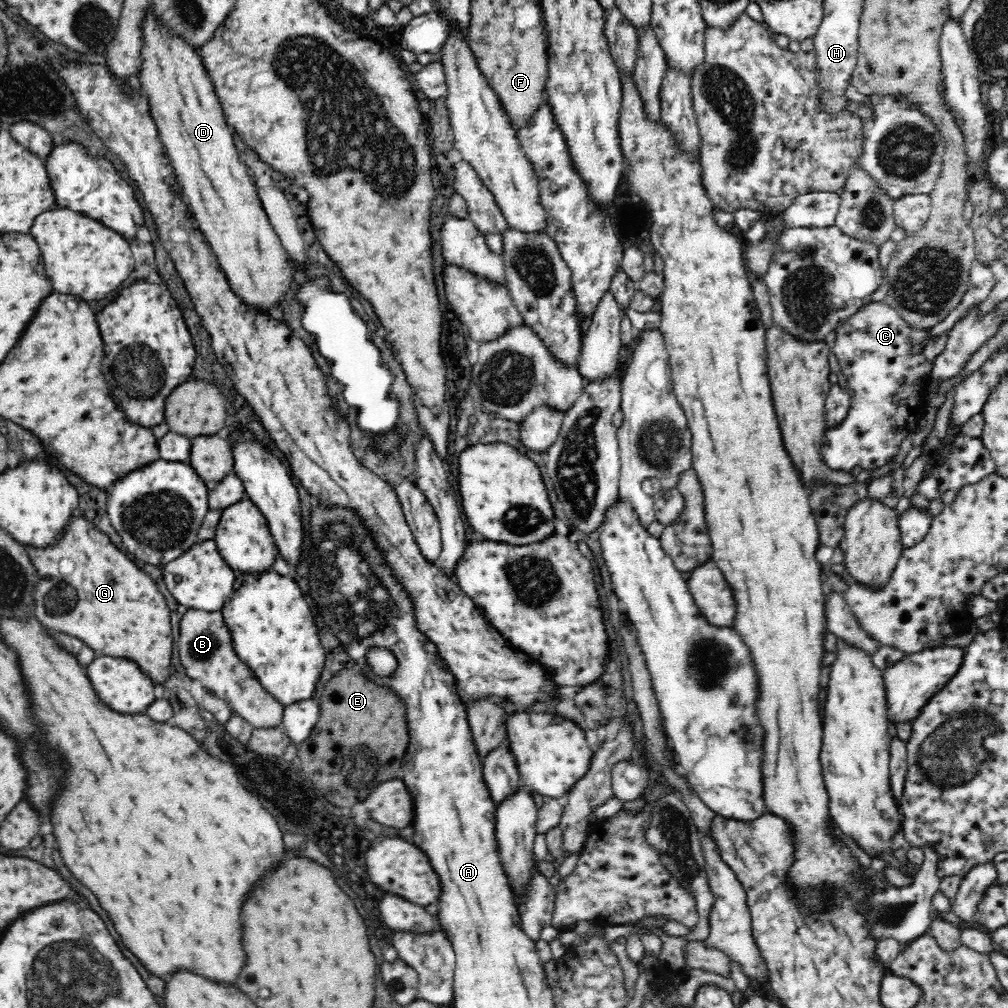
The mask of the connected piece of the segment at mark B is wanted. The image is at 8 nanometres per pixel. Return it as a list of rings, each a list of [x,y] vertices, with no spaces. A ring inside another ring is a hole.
[[[188,610],[182,618],[178,652],[181,663],[190,678],[199,680],[204,687],[228,703],[233,713],[245,718],[253,728],[274,728],[280,726],[284,708],[274,697],[267,694],[254,677],[252,669],[240,661],[234,648],[230,632],[224,624],[220,611]]]

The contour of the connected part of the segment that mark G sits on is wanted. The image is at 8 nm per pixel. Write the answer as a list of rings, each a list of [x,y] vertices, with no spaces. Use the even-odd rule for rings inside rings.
[[[82,514],[74,516],[67,524],[59,541],[46,548],[27,547],[28,554],[38,570],[39,583],[35,586],[36,619],[40,624],[60,630],[80,639],[88,648],[104,656],[120,656],[136,662],[154,684],[164,686],[171,675],[173,655],[170,610],[156,582],[144,574],[134,561],[129,560],[110,541],[106,534],[96,530]]]

